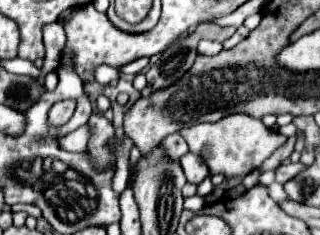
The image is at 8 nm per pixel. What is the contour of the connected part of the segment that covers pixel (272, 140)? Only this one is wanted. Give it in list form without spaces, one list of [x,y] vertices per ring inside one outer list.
[[[230,114],[220,122],[202,122],[190,128],[180,130],[184,140],[188,142],[194,154],[200,154],[210,168],[210,174],[224,176],[244,176],[258,168],[278,146],[284,144],[284,136],[276,130],[270,130],[262,124],[262,120],[246,116],[246,114]]]

